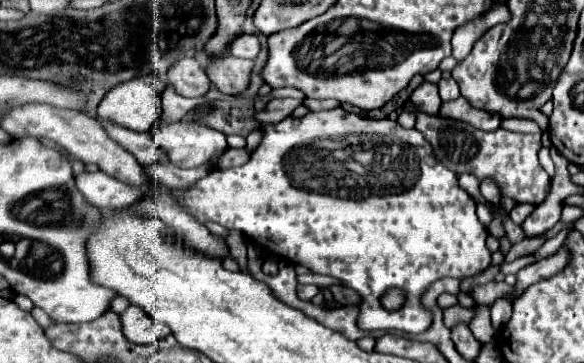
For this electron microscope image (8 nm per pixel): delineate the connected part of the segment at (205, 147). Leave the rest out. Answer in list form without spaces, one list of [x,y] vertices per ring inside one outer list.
[[[183,120],[169,126],[155,122],[151,134],[159,146],[169,150],[169,158],[179,168],[197,168],[227,150],[225,134],[197,122],[185,124]]]

